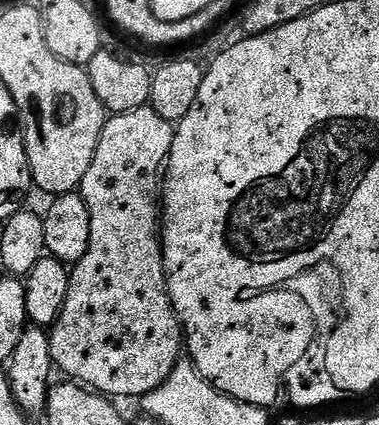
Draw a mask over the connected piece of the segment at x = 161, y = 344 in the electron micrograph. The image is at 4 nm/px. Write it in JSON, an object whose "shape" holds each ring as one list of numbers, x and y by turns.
{"shape":[[149,105,107,116,92,167,80,186,92,219,92,239,88,239,84,259,70,269,68,299,64,299,64,307,48,333,49,360,58,364,67,378,111,399,141,399,156,391,184,353,182,322,170,302,160,236,160,182,172,151,174,130,171,121,160,119]]}

